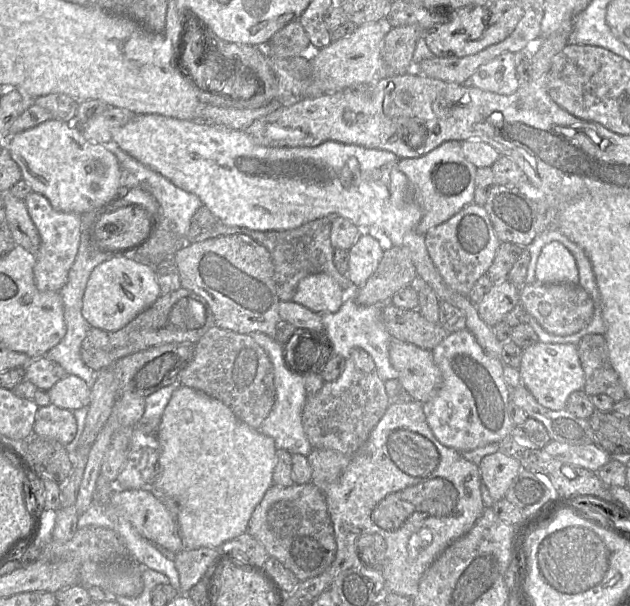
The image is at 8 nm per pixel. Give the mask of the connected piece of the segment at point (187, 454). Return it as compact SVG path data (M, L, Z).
M184 385L180 386L172 394L171 399L162 414L156 433L161 447L161 453L158 463L158 472L150 489L171 497L178 504L176 522L184 548L197 549L201 547L212 547L220 549L227 541L247 532L252 513L263 499L266 491L273 485L273 471L276 465L277 452L273 438L241 421L222 401L209 396L202 391Z

